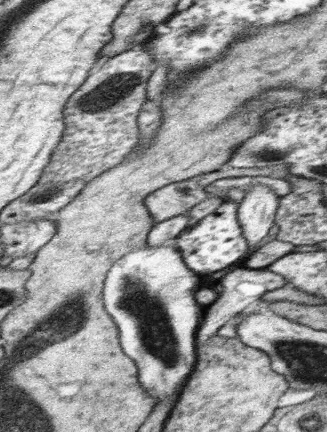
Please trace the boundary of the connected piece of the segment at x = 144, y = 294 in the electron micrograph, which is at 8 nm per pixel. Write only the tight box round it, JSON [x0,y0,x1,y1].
[104,243,200,403]

